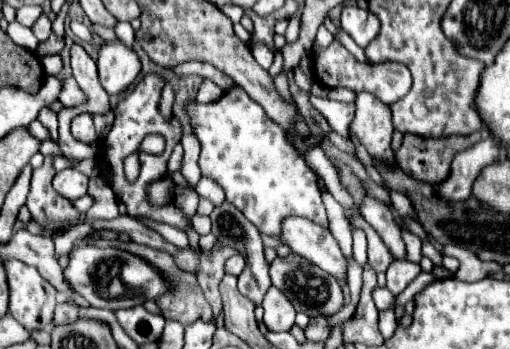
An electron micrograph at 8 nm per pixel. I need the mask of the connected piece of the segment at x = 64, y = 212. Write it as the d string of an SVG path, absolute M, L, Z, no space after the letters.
M48 156L44 158L44 164L34 170L26 206L32 212L32 218L42 226L62 230L70 224L70 220L78 218L78 210L52 188L52 178L56 174L52 162L54 158Z

